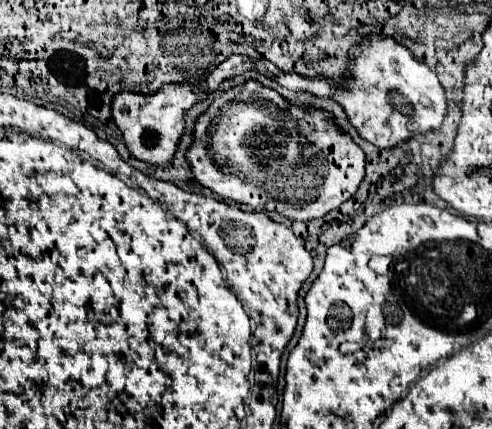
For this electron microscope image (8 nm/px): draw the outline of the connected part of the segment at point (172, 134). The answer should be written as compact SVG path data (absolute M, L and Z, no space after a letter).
M167 83L149 95L133 91L121 91L115 95L111 99L111 117L121 131L129 153L139 161L167 165L173 159L179 135L183 131L183 113L187 107L205 99L207 93L203 91L205 87L197 87L193 83Z

